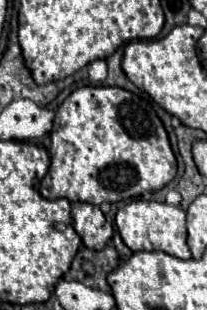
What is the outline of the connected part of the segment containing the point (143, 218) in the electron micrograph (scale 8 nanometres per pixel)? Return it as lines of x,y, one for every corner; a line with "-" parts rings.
133,201
117,211
115,221
123,243
131,251
165,251
179,259
191,259
191,251
187,247
185,211
181,207
157,201

